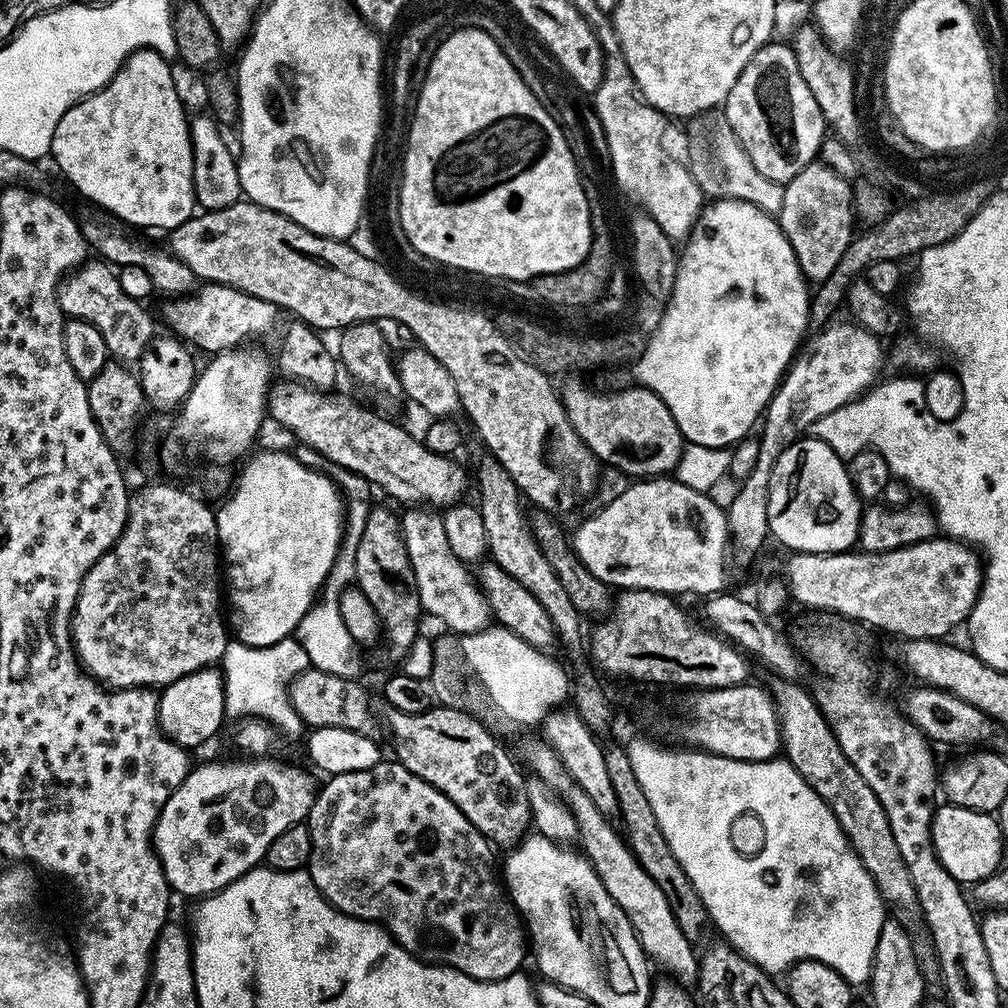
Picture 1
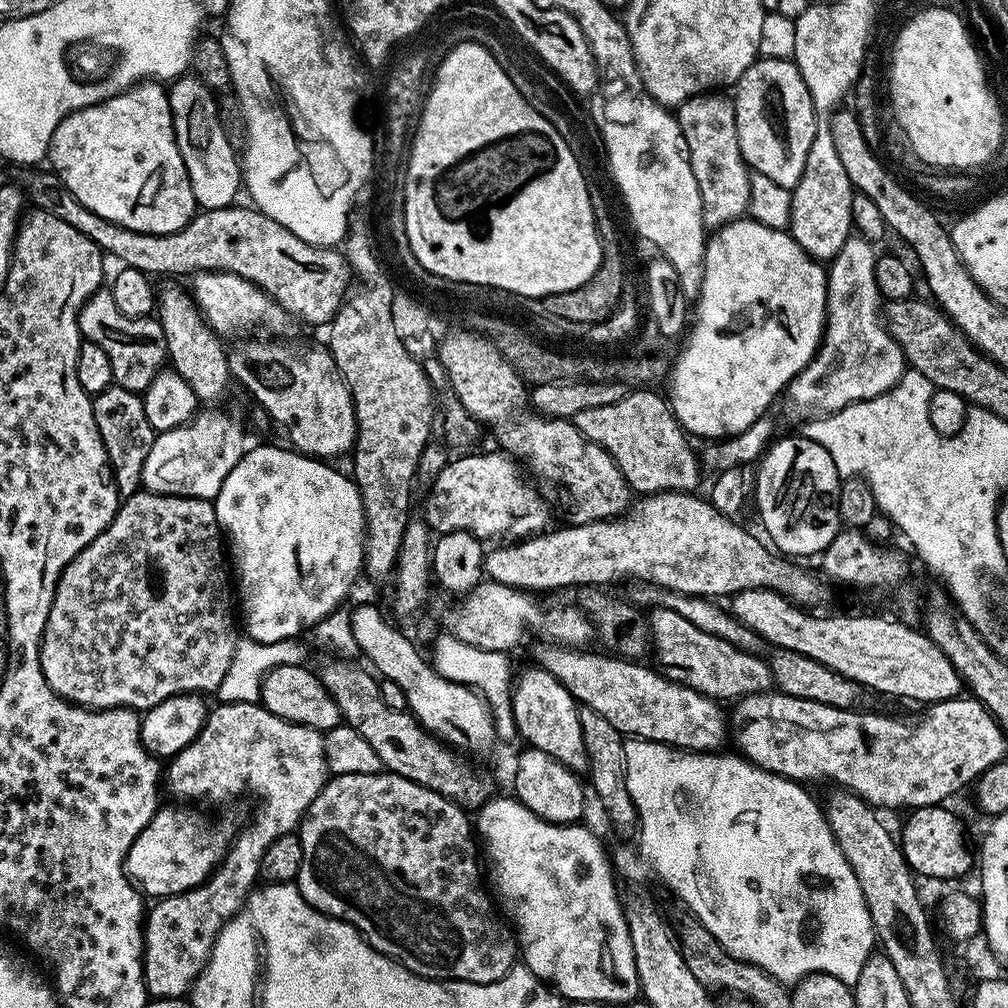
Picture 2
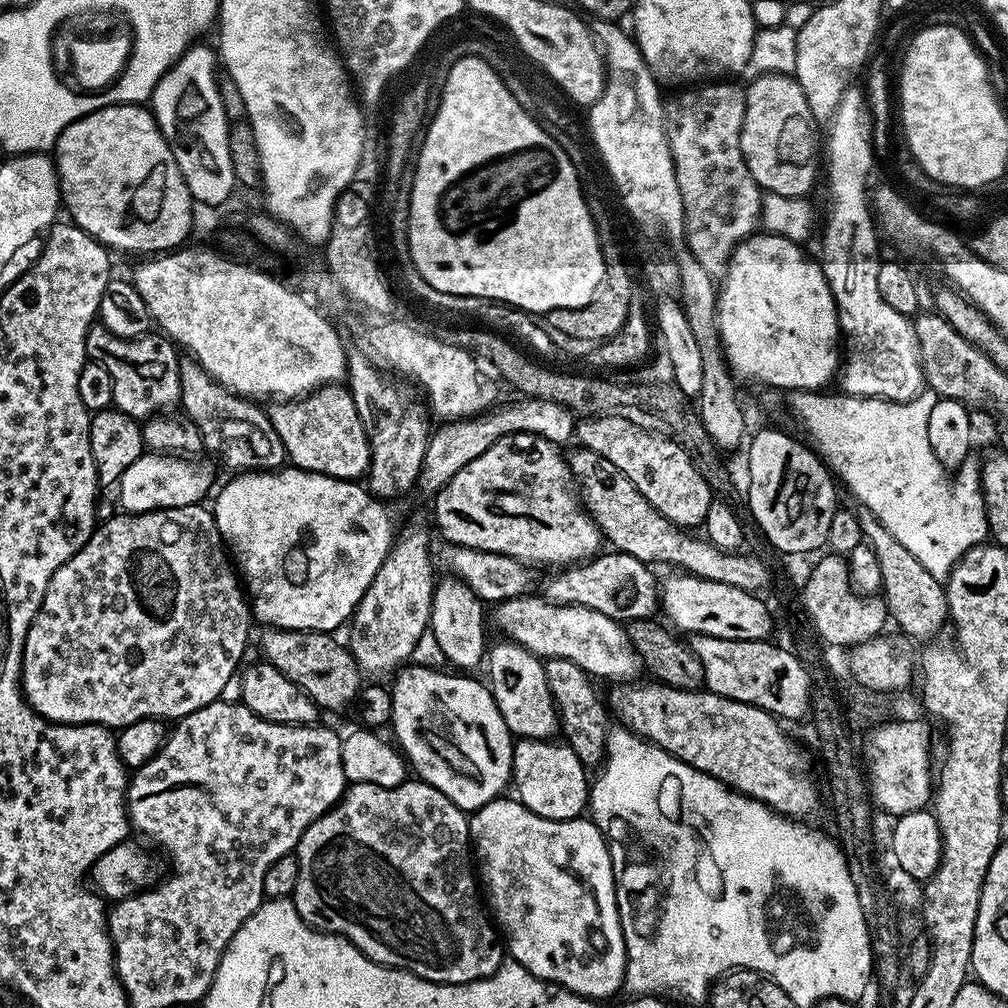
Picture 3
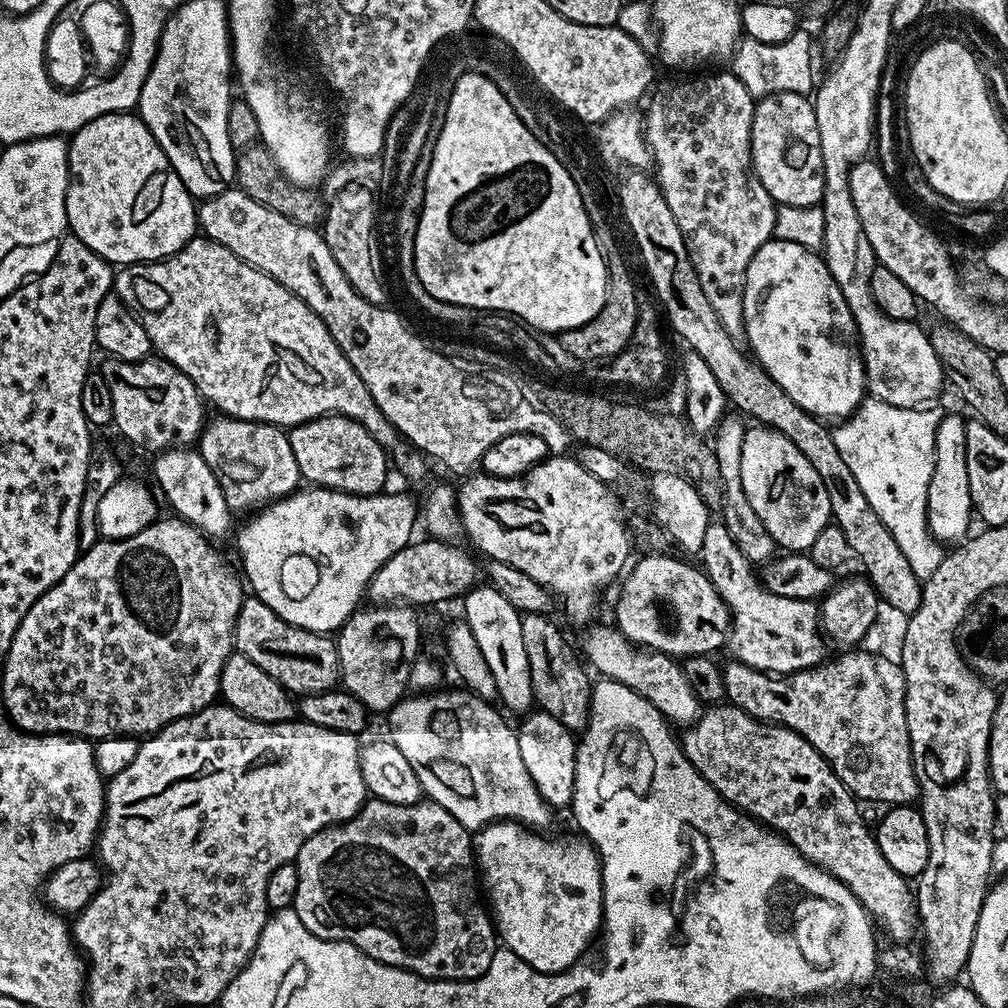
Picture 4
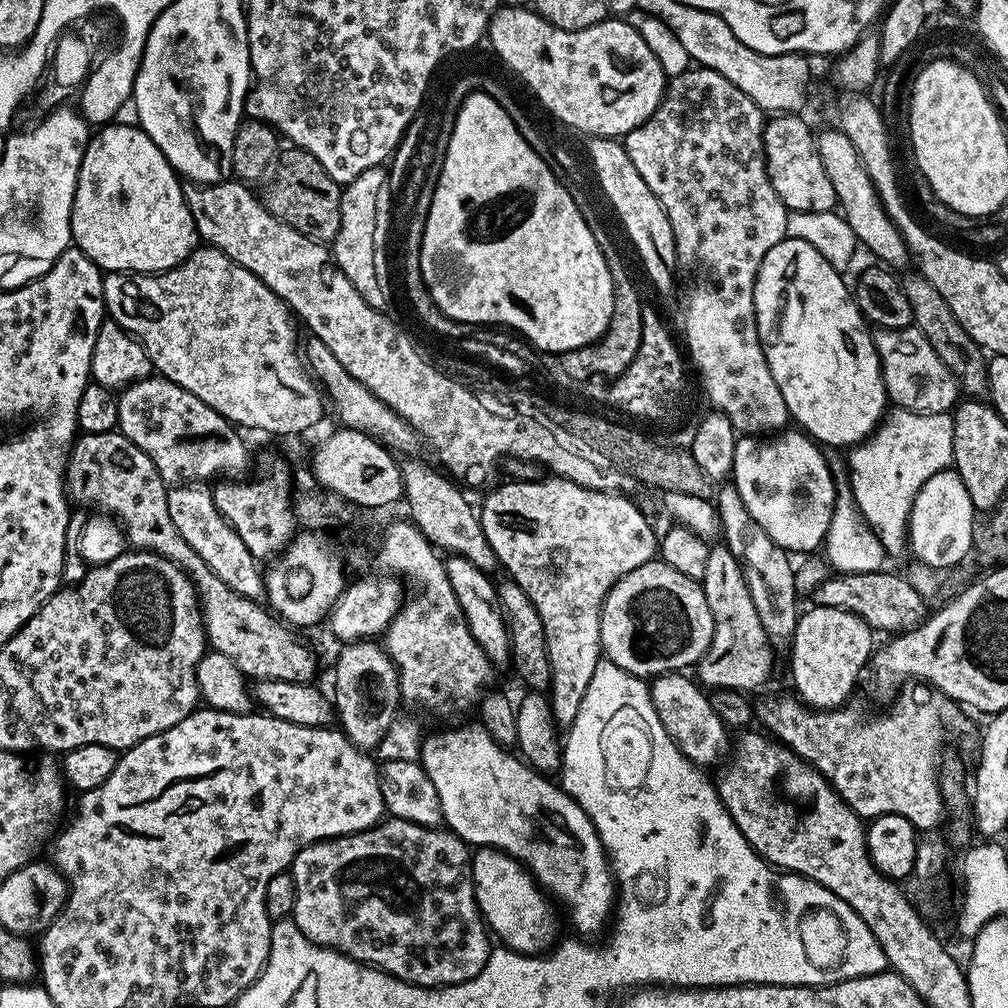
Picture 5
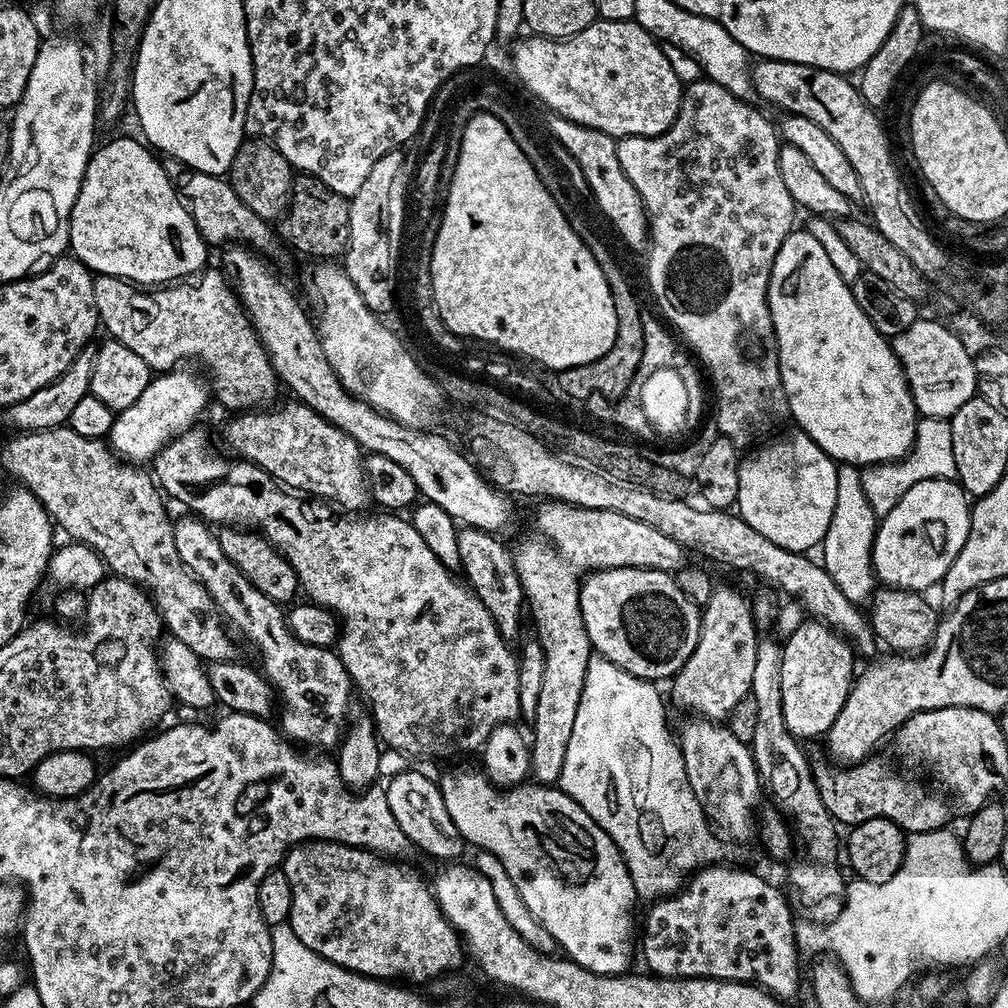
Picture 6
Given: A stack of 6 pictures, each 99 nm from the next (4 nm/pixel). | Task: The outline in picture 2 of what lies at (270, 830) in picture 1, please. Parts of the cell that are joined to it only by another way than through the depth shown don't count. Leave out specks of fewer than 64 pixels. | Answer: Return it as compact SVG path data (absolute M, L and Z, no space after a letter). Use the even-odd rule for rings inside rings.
M164 807L157 809L154 818L138 834L125 860L129 879L147 897L157 899L177 896L204 884L219 867L240 829L240 822L232 816L212 824L196 811L186 809L189 807Z

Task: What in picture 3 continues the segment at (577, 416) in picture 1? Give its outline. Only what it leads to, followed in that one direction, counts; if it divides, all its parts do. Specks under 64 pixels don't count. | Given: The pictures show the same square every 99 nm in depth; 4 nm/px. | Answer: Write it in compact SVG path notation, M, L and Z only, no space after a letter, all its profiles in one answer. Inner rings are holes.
M611 414L584 418L577 423L575 439L583 447L602 454L654 506L668 521L678 528L696 530L703 525L706 514L710 510L714 493L706 482L706 478L695 469L694 462L683 448L673 438L667 435L655 436L636 424L631 424L623 414Z

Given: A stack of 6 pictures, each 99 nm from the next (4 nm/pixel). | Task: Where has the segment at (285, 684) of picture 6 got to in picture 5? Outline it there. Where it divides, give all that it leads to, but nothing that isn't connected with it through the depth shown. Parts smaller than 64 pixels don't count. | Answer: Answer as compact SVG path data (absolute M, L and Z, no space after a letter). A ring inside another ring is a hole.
M200 482L169 487L170 519L174 521L174 526L178 526L178 534L182 534L186 546L190 546L190 550L194 550L194 554L198 554L198 558L202 558L202 562L206 562L206 566L210 566L210 570L214 570L214 574L230 586L230 590L242 594L247 600L263 601L266 596L265 573L254 554L246 550L242 538L238 538L234 526L226 522L212 494L213 489Z

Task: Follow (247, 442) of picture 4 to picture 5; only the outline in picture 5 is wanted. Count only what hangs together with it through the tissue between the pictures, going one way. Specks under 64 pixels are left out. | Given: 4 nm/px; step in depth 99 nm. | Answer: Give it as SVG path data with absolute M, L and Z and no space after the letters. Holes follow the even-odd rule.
M280 456L264 460L260 464L260 477L248 479L220 482L228 484L215 485L212 497L226 522L230 522L238 538L242 538L246 550L250 550L258 562L264 562L279 556L294 535L294 496L288 493L288 464Z

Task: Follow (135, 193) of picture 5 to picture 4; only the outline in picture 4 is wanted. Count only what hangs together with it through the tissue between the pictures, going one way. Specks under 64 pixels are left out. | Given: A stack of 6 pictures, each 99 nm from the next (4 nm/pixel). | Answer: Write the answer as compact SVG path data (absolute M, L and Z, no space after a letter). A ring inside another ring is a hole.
M111 112L86 122L68 140L66 218L71 235L113 266L166 260L187 246L198 232L198 204L170 166L162 146L139 115Z

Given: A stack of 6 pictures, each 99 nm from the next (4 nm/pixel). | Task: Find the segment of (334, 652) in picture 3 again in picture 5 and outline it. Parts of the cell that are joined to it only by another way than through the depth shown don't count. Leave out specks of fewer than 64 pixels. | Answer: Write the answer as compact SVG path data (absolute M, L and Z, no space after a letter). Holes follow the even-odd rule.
M113 430L77 435L72 451L68 453L66 491L73 505L97 504L101 513L119 521L124 539L133 549L157 552L162 558L177 564L191 578L200 601L204 634L211 651L226 654L245 677L302 684L313 679L316 656L292 633L295 631L281 623L263 603L247 600L242 594L230 590L230 586L226 586L226 582L222 582L222 578L218 578L218 574L214 574L214 570L210 570L210 566L206 566L190 546L186 546L182 534L178 534L178 526L174 526L170 519L168 488L164 480L152 459L138 450L138 446L134 446L123 432Z

